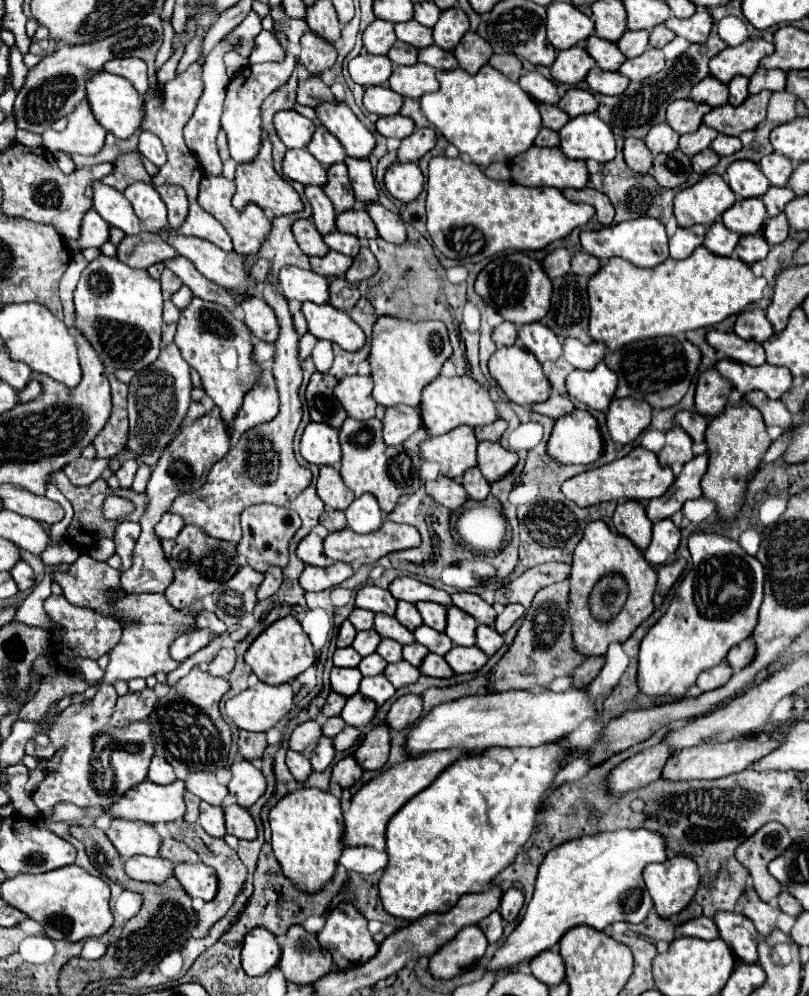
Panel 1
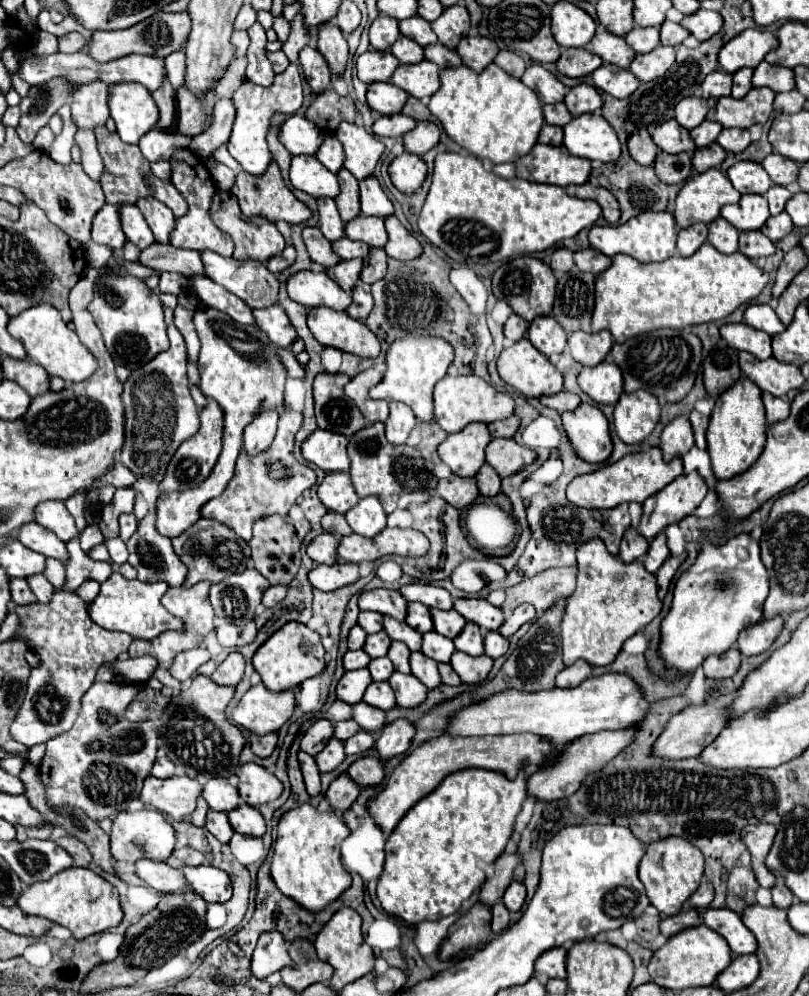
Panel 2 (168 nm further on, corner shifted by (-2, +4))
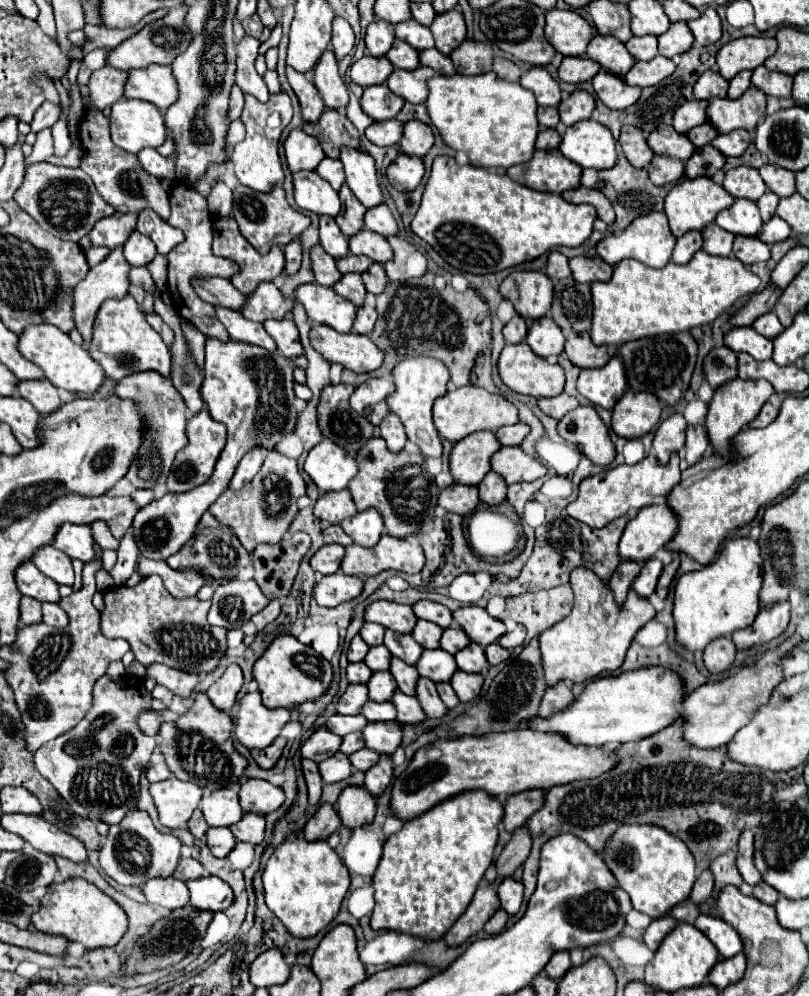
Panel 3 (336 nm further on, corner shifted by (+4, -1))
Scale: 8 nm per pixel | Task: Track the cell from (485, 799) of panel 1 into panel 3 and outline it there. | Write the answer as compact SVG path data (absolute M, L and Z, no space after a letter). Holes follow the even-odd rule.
M464 791L456 797L448 797L444 803L434 805L426 813L406 821L400 831L390 835L384 843L384 853L380 865L374 873L374 911L372 929L392 929L416 937L426 937L426 941L440 939L452 923L464 913L466 905L492 863L492 853L498 843L498 825L504 819L504 805L484 791Z

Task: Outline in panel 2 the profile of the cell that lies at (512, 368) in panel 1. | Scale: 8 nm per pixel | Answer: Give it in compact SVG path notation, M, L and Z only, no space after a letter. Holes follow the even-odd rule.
M526 338L502 350L498 358L498 374L520 394L534 398L556 394L564 384L556 366Z

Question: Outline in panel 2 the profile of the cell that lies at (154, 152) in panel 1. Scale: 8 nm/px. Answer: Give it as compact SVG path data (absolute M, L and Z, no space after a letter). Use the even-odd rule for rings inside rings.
M152 130L150 134L142 136L138 146L148 162L158 162L158 160L170 160L178 148L188 147L191 141L192 137L188 135Z

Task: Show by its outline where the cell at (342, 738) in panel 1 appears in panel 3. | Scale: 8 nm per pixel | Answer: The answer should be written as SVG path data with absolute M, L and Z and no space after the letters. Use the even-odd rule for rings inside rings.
M358 749L356 753L352 753L352 757L348 757L354 769L360 771L368 771L376 761L378 761L378 753L372 753L372 749Z

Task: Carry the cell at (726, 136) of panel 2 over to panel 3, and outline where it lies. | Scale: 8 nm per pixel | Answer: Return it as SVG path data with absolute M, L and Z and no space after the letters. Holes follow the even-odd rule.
M736 129L736 131L728 133L728 135L718 135L718 137L712 141L712 145L714 145L720 153L724 153L726 157L738 157L738 155L742 155L742 153L746 151L746 147L750 145L748 131Z

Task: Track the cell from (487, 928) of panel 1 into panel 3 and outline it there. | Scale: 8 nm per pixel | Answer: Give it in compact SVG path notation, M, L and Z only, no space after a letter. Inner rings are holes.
M498 909L498 911L490 917L490 921L486 923L484 931L486 931L488 935L496 935L496 933L500 933L500 931L506 927L506 921L508 921L508 913L506 913L504 909Z

